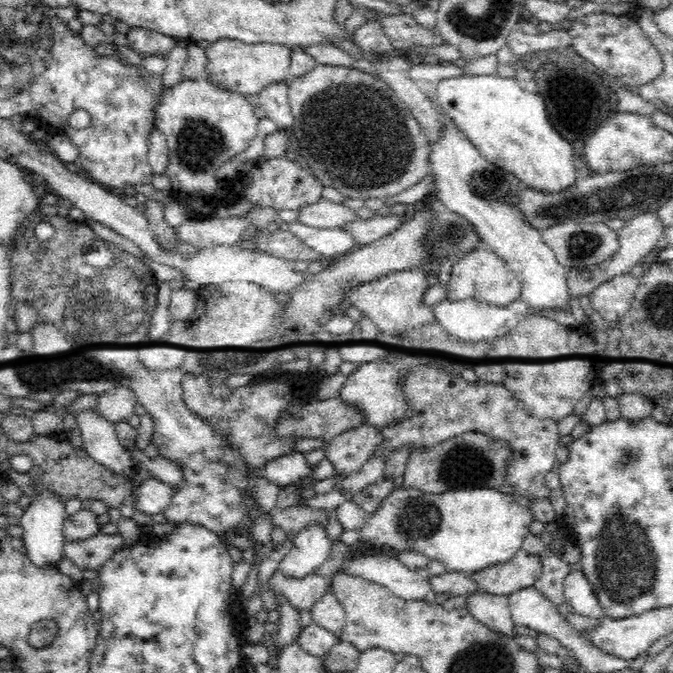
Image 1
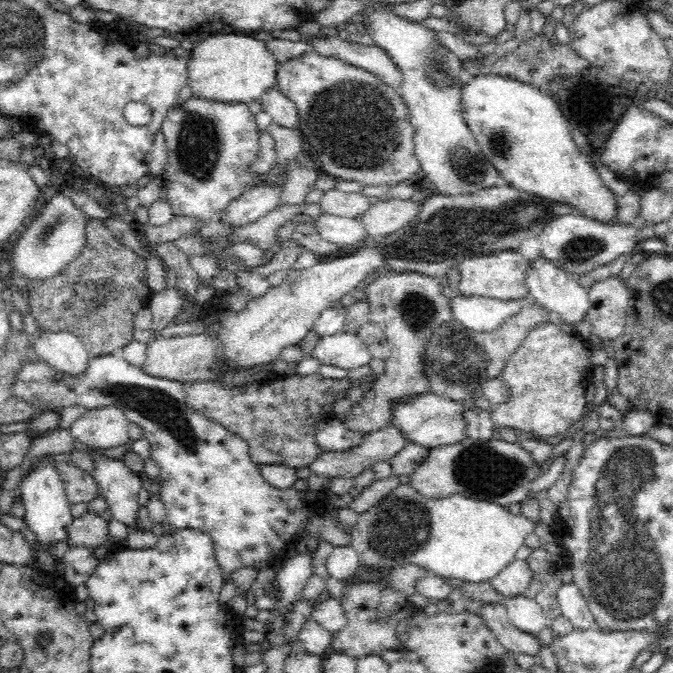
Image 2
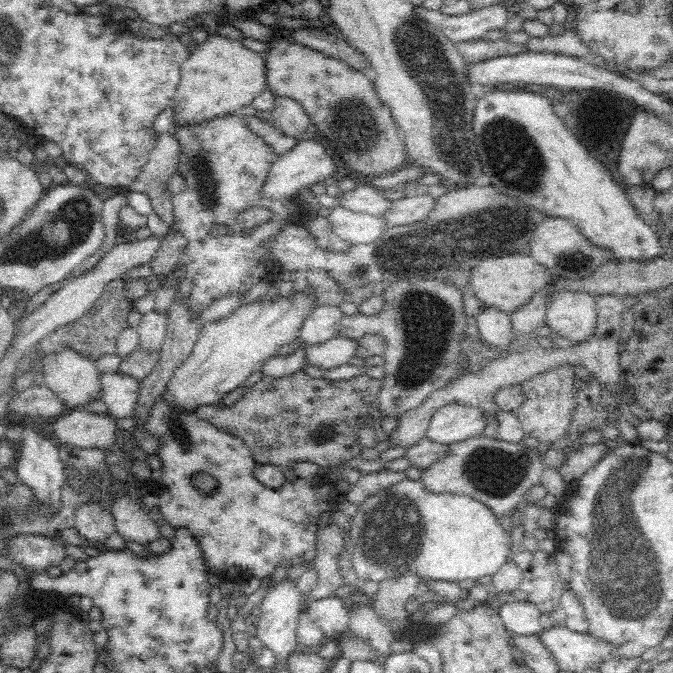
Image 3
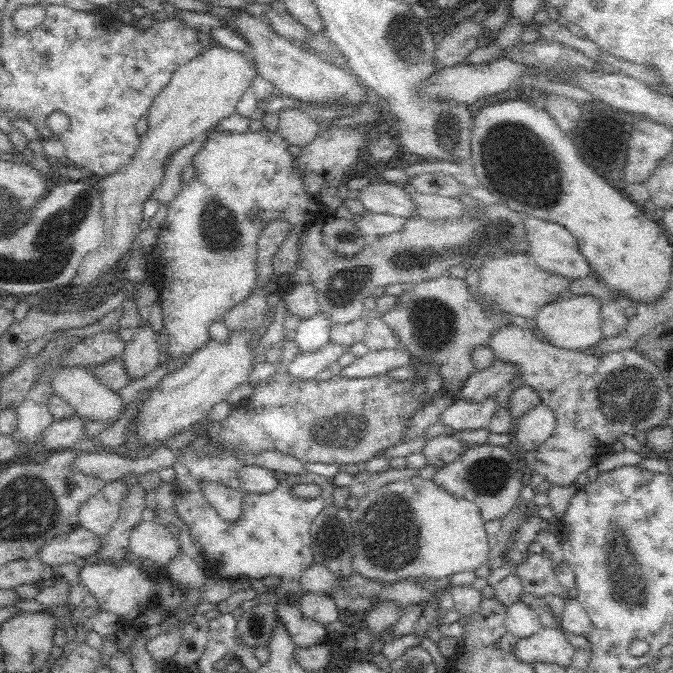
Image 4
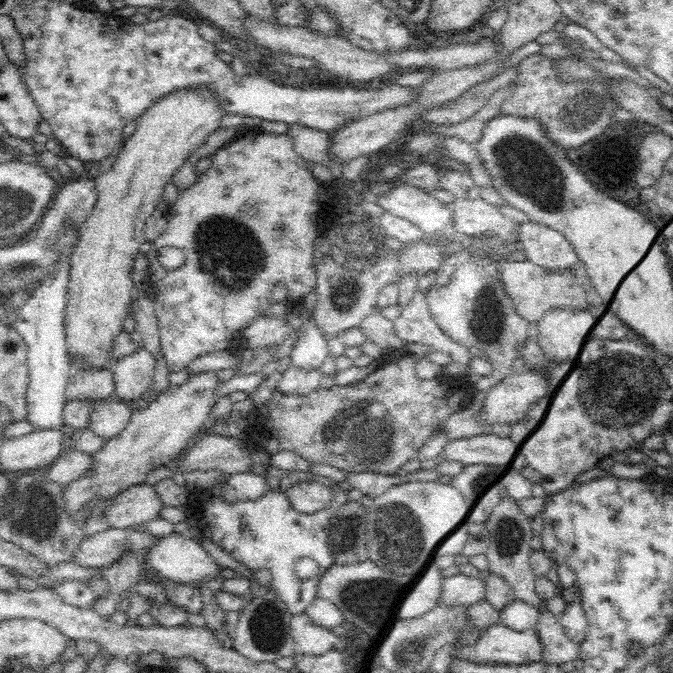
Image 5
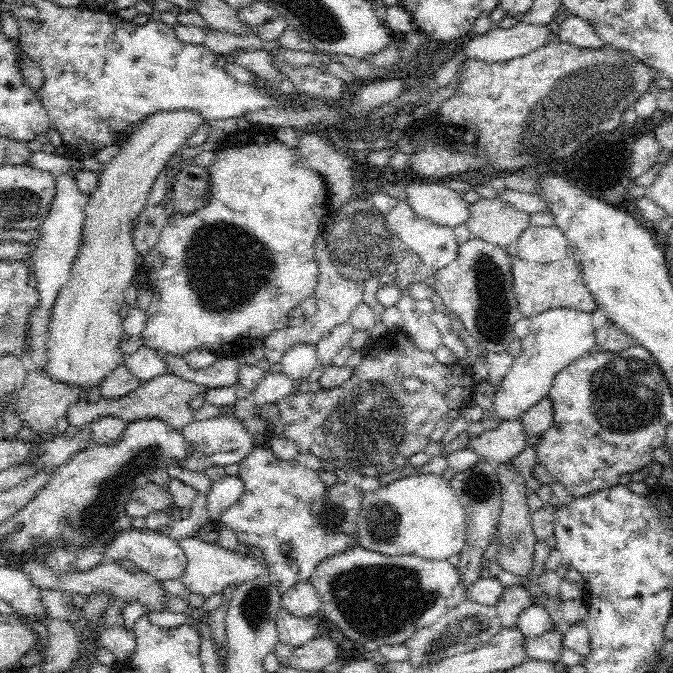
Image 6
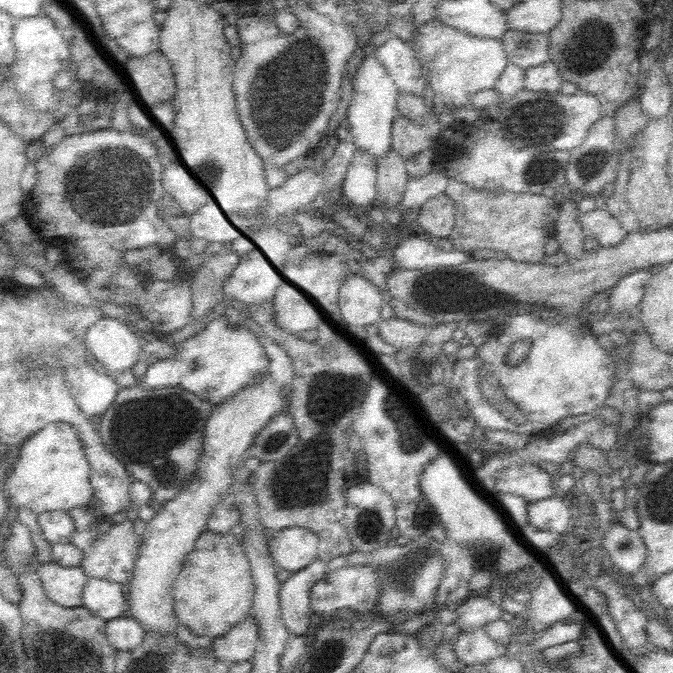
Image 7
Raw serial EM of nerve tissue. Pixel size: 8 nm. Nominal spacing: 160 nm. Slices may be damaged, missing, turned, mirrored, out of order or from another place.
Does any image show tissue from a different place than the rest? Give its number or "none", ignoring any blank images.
7

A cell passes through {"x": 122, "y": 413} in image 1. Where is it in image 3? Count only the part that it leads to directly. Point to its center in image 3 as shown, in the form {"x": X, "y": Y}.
{"x": 77, "y": 429}

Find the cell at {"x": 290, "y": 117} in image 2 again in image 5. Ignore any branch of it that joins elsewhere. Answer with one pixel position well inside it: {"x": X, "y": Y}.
{"x": 311, "y": 144}

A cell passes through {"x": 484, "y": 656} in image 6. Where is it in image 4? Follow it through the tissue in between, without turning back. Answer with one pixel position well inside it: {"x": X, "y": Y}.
{"x": 551, "y": 645}

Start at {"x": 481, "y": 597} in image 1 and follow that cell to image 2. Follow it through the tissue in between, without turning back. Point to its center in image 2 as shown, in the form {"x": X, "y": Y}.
{"x": 495, "y": 615}

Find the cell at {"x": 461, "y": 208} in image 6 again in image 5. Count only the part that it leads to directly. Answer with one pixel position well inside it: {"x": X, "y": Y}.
{"x": 407, "y": 202}

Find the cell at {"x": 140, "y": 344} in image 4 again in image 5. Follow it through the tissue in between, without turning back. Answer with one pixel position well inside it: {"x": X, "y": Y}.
{"x": 133, "y": 376}

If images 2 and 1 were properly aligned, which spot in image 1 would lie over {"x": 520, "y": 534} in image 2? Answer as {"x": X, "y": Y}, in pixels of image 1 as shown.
{"x": 520, "y": 525}

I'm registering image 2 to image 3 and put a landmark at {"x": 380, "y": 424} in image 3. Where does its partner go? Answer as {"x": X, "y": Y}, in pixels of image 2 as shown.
{"x": 380, "y": 424}

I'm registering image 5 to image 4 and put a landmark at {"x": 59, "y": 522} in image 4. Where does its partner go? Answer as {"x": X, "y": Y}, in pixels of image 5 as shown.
{"x": 63, "y": 525}

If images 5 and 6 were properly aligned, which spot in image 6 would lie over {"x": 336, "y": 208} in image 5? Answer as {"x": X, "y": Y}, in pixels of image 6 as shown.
{"x": 332, "y": 206}

